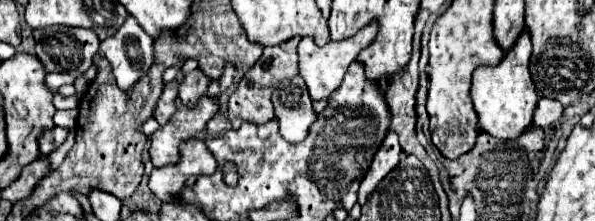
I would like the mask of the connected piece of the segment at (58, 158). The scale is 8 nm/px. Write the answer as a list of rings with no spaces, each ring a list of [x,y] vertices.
[[[75,128],[69,129],[68,137],[66,138],[65,142],[47,157],[50,162],[49,172],[57,169],[64,161],[67,153],[70,151],[72,146],[74,146],[75,138]]]

